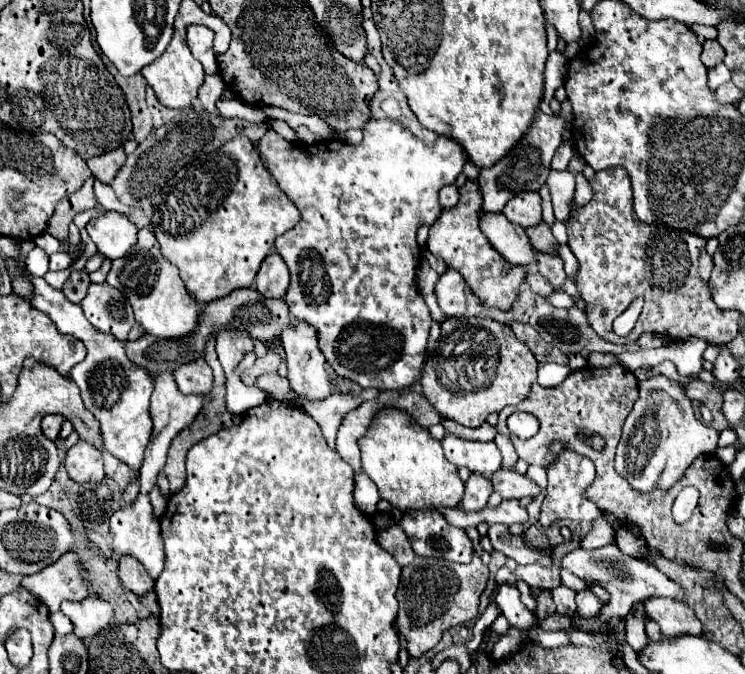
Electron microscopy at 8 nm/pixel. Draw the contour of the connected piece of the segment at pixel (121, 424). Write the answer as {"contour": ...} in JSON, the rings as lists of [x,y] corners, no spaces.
{"contour":[[[39,277],[29,279],[35,285],[31,305],[51,315],[59,331],[75,335],[87,347],[87,357],[81,363],[77,363],[69,375],[79,385],[85,407],[95,415],[95,419],[101,425],[105,451],[109,451],[119,461],[127,463],[131,469],[139,471],[143,451],[151,437],[151,417],[149,417],[149,397],[153,393],[151,375],[143,367],[135,367],[135,363],[127,359],[123,343],[111,339],[109,335],[103,335],[101,331],[95,331],[95,327],[91,327],[91,323],[85,319],[79,305],[69,303],[69,299],[61,291],[53,289],[45,279]]]}

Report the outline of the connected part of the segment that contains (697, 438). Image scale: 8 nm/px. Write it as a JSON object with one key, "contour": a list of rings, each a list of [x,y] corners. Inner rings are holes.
{"contour":[[[653,375],[639,383],[639,399],[625,419],[615,455],[615,469],[641,493],[673,487],[695,457],[717,451],[719,431],[695,419],[693,403],[685,387],[665,375]]]}

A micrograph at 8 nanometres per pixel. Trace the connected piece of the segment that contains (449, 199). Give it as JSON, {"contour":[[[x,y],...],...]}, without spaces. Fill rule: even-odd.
{"contour":[[[447,185],[439,191],[439,201],[441,201],[441,207],[443,209],[449,209],[453,207],[457,201],[459,201],[459,187],[457,185]]]}

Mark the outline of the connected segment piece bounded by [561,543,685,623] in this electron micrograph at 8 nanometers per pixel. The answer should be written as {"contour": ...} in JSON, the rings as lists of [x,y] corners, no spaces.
{"contour":[[[615,543],[611,545],[605,545],[605,547],[599,547],[599,549],[593,549],[593,551],[587,551],[587,549],[575,549],[567,555],[561,557],[561,567],[575,573],[577,577],[581,577],[583,581],[587,581],[589,585],[597,583],[601,585],[607,593],[611,593],[611,605],[607,605],[599,619],[601,621],[609,621],[613,615],[619,615],[619,617],[627,617],[637,603],[643,603],[647,599],[653,599],[653,597],[673,597],[673,599],[685,599],[683,595],[683,589],[671,581],[667,575],[663,575],[657,567],[653,567],[651,563],[647,561],[641,561],[641,559],[633,559],[625,553],[619,551],[619,547]]]}

